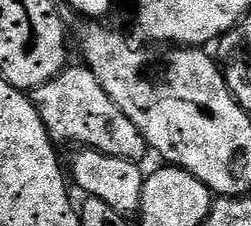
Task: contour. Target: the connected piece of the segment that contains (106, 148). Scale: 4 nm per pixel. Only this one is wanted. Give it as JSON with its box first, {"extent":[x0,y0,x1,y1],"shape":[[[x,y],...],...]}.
{"extent":[31,64,150,163],"shape":[[[84,64],[72,66],[62,70],[57,77],[31,92],[33,107],[39,112],[39,120],[43,120],[43,124],[48,128],[49,137],[57,144],[74,142],[74,147],[77,148],[98,150],[107,156],[119,156],[119,160],[140,163],[141,157],[144,154],[148,155],[150,149],[149,145],[145,143],[145,138],[139,132],[139,128],[135,128],[135,124],[131,124],[131,120],[127,120],[127,116],[123,116],[119,104],[115,104],[115,100],[111,100],[111,96],[107,96],[107,92],[103,92],[103,84],[99,84],[99,80],[95,80],[95,72],[91,72],[89,67]]]}

